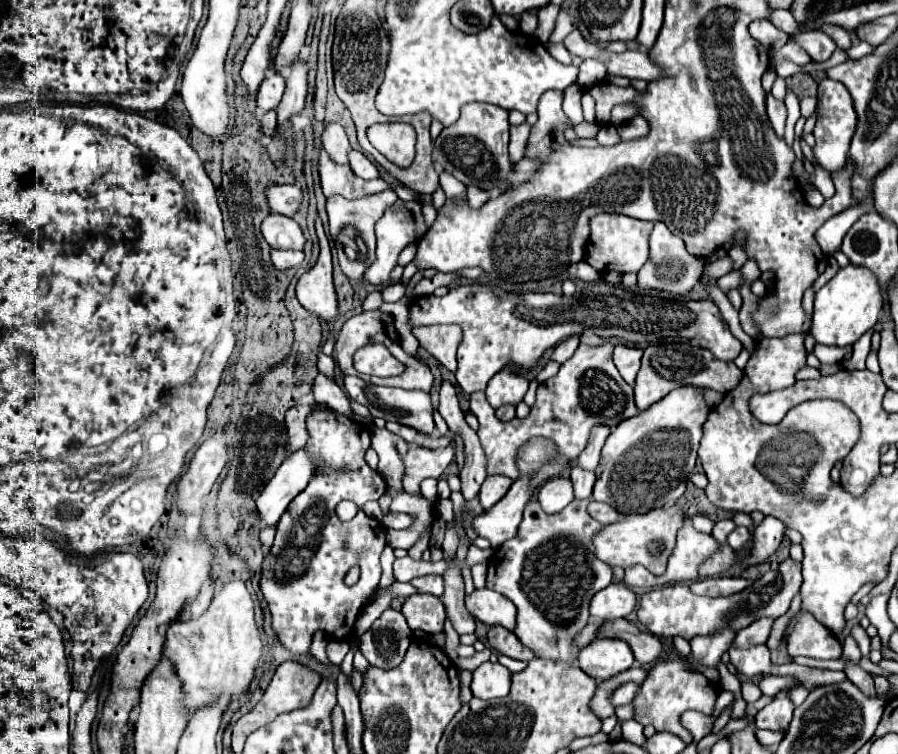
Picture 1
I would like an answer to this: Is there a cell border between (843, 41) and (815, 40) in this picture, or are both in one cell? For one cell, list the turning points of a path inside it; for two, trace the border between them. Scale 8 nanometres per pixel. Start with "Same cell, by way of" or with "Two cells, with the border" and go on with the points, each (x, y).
Two cells, with the border (820, 29), (824, 31), (824, 33), (827, 33), (836, 42), (837, 48)

